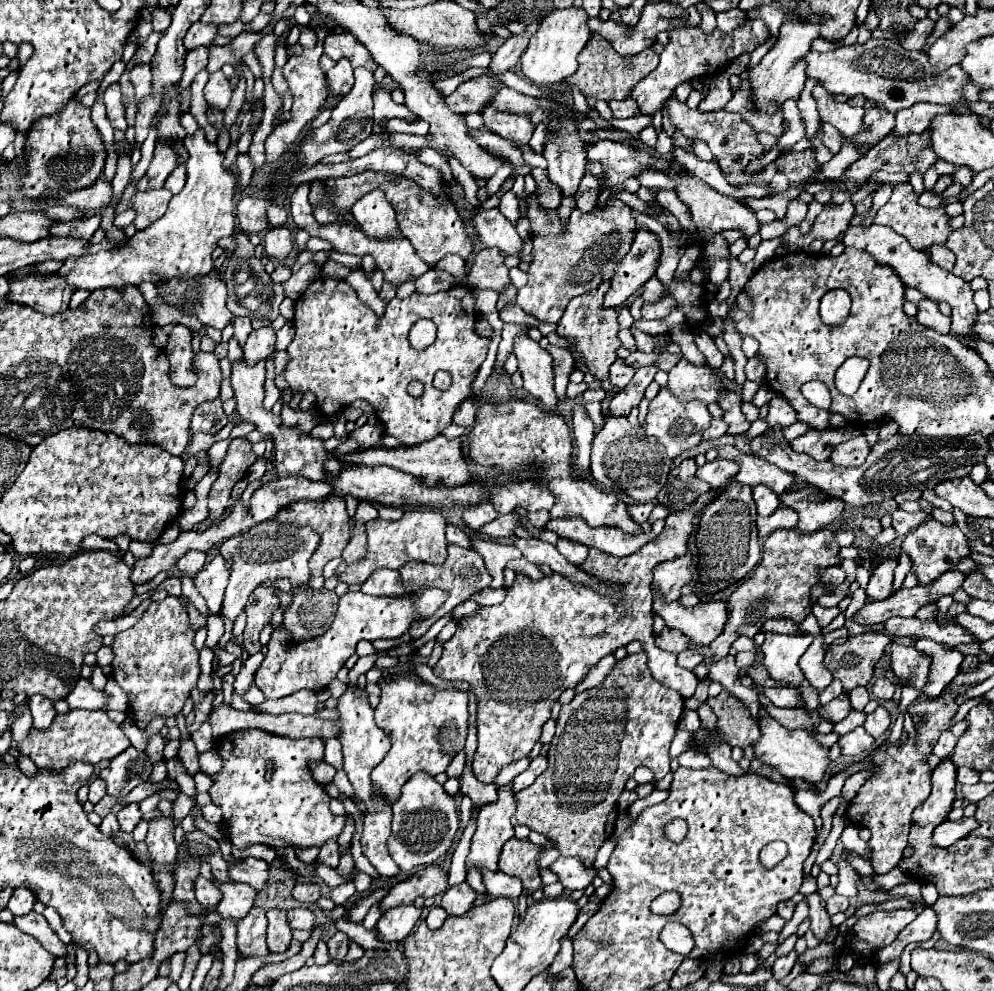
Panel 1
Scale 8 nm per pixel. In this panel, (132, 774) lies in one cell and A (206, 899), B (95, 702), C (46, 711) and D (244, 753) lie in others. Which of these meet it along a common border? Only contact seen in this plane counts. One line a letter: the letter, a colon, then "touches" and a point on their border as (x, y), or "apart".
A: apart
B: apart
C: apart
D: apart

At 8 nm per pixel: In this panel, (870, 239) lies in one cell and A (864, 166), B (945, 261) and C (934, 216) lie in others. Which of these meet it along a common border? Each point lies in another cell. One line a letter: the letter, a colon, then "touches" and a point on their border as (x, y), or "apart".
A: apart
B: touches (937, 264)
C: touches (902, 236)

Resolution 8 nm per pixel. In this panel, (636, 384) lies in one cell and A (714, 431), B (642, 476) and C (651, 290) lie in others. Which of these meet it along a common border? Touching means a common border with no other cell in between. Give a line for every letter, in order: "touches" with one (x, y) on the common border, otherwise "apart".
A: apart
B: touches (617, 416)
C: apart

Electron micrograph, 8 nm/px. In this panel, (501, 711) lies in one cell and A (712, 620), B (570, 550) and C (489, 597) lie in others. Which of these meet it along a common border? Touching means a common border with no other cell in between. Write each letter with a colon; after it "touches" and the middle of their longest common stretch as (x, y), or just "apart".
A: touches (652, 600)
B: touches (586, 557)
C: touches (498, 603)

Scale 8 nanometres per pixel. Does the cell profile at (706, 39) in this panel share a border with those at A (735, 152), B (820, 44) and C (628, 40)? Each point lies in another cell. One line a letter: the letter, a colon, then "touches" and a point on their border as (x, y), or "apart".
A: touches (665, 100)
B: apart
C: touches (680, 26)

